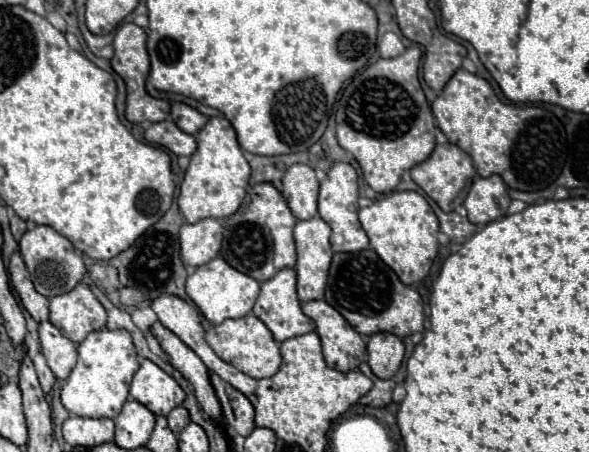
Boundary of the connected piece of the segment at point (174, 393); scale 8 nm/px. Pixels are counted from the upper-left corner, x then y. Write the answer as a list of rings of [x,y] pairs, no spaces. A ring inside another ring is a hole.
[[[144,359],[130,383],[130,395],[154,415],[168,415],[184,401],[182,387],[158,365]]]

